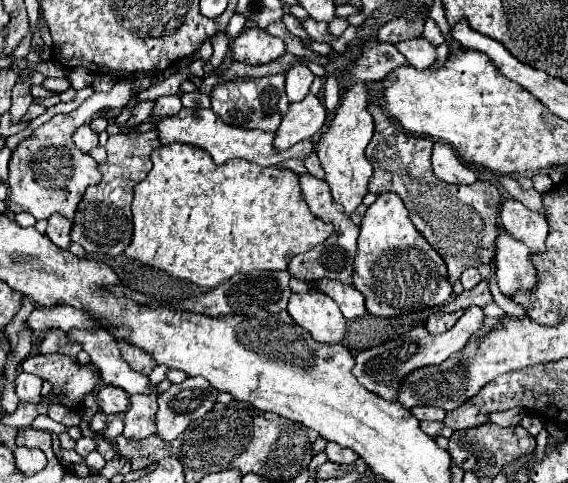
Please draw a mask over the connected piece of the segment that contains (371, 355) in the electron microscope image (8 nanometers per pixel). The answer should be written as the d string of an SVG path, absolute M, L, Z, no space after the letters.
M471 306L471 308L465 310L465 314L457 320L457 324L451 330L447 330L447 332L443 332L439 336L429 334L423 326L415 326L409 332L405 332L401 338L395 338L395 340L389 340L389 342L385 342L381 346L375 346L375 348L369 348L365 352L359 352L355 356L353 374L357 376L357 380L367 390L373 390L375 394L383 396L385 400L395 400L395 390L399 388L399 382L409 372L413 372L415 368L429 366L429 364L441 364L451 354L461 352L465 348L467 340L483 326L483 320L485 320L483 310L479 306Z

